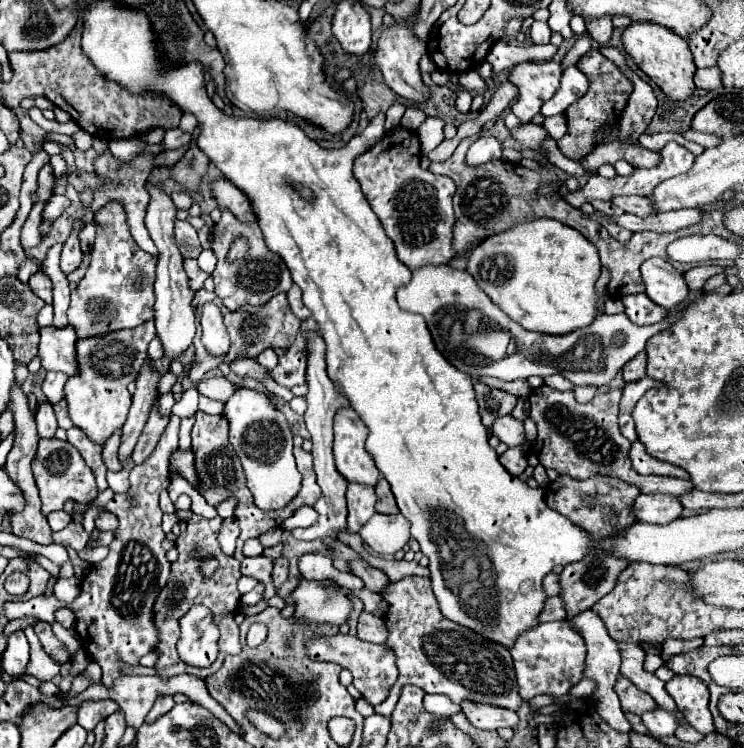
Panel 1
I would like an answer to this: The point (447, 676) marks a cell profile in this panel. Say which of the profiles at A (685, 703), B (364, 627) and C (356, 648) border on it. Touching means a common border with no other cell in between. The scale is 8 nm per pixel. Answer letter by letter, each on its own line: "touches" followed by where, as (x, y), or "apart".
A: apart
B: touches (386, 629)
C: touches (397, 672)

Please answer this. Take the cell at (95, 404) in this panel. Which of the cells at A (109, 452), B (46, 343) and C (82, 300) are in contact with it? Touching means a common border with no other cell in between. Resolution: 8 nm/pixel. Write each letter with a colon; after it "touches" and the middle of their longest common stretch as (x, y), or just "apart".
A: touches (110, 436)
B: touches (76, 360)
C: touches (116, 330)

